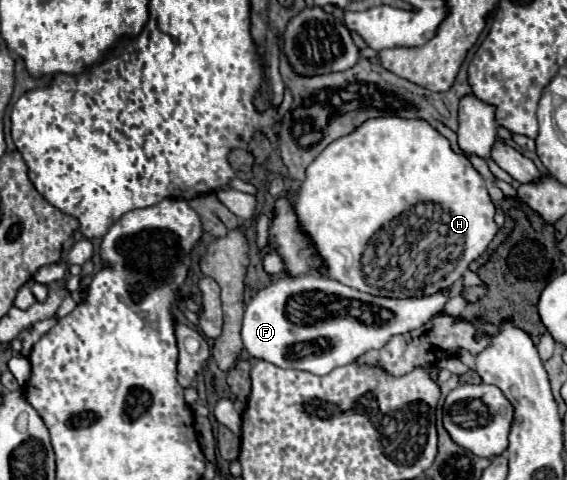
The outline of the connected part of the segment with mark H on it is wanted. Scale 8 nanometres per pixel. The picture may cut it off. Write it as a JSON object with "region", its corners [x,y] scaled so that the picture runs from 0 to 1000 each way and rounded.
{"region":[[[707,244],[647,248],[623,277],[591,290],[541,348],[541,373],[534,377],[534,385],[527,394],[520,440],[524,440],[524,452],[531,456],[531,473],[538,473],[538,481],[545,481],[545,494],[559,506],[559,523],[566,523],[566,535],[573,540],[573,565],[566,565],[573,577],[594,581],[594,585],[601,585],[623,602],[633,602],[640,610],[679,615],[679,619],[764,615],[764,606],[774,606],[778,598],[795,598],[824,565],[827,548],[838,544],[845,531],[852,531],[852,523],[862,515],[862,506],[869,502],[869,494],[877,485],[877,469],[869,460],[873,427],[859,402],[855,373],[838,356],[838,348],[831,344],[831,335],[820,323],[806,323],[795,310],[792,294],[746,248],[707,248]]]}

